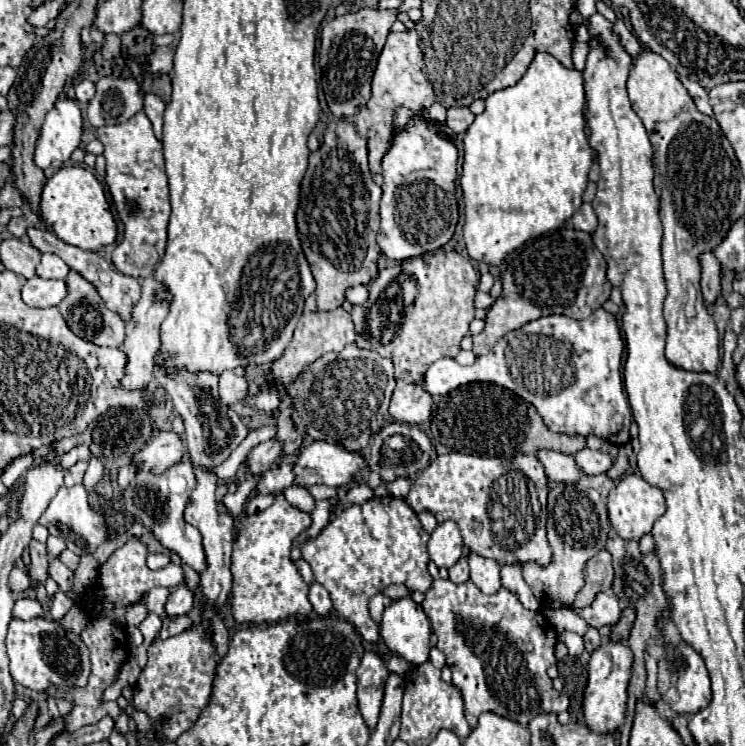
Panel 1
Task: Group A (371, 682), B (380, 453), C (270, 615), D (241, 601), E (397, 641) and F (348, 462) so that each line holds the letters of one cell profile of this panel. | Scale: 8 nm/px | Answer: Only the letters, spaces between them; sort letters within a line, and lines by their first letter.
A
B
C D
E
F

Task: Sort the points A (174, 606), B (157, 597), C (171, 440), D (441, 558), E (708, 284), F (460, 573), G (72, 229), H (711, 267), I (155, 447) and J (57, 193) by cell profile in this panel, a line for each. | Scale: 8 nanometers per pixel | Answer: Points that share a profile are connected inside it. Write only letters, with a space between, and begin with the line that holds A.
A
B
C I
D
E H
F
G J

